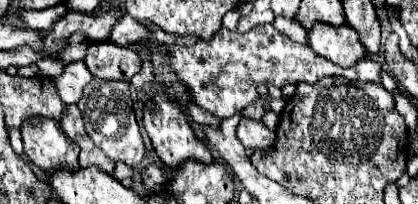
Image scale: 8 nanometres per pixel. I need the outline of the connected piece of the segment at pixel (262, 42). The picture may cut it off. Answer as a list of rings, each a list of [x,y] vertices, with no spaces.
[[[271,24],[257,26],[257,28],[253,28],[253,30],[245,32],[245,34],[231,32],[227,28],[219,28],[209,40],[203,40],[203,42],[191,46],[191,48],[179,46],[179,44],[163,44],[163,42],[147,44],[147,46],[149,48],[159,48],[161,52],[171,52],[173,54],[171,66],[173,66],[175,74],[179,76],[179,80],[189,86],[195,104],[199,104],[203,110],[211,112],[217,118],[229,118],[237,110],[251,106],[257,100],[257,84],[261,84],[261,82],[265,82],[265,84],[271,82],[271,84],[275,84],[275,86],[281,88],[285,82],[293,82],[293,84],[309,82],[309,84],[313,84],[313,82],[321,80],[323,76],[345,76],[347,80],[363,80],[363,82],[375,82],[375,84],[379,84],[379,70],[381,70],[381,64],[377,64],[371,58],[359,60],[351,68],[341,68],[341,66],[337,66],[337,64],[333,64],[333,62],[317,56],[309,46],[297,44],[291,38],[287,38],[285,34],[277,32]]]

